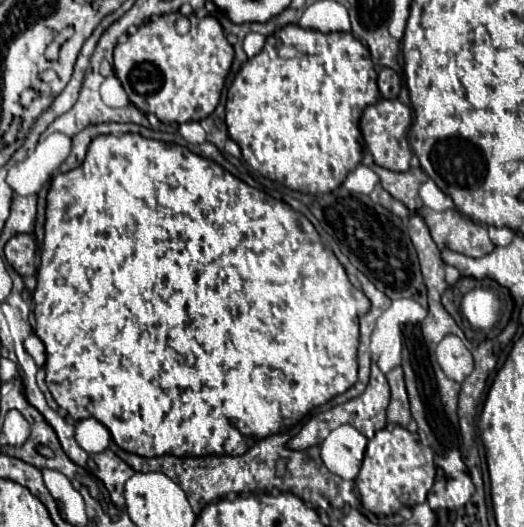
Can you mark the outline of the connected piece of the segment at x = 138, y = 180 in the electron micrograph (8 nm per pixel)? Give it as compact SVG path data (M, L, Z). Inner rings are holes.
M125 133L121 137L115 135L99 135L91 141L85 161L67 171L67 173L59 173L53 177L49 191L47 191L47 211L45 211L45 239L43 239L43 249L41 249L41 265L37 271L37 289L33 293L33 301L35 301L35 335L43 341L45 345L45 383L47 389L51 391L53 399L57 401L57 405L61 409L67 411L67 415L73 421L81 421L87 417L97 419L99 423L103 423L111 437L115 439L115 443L135 455L141 457L155 457L155 455L177 455L177 457L199 457L199 455L243 455L247 449L251 449L255 443L259 443L261 439L281 433L283 425L293 425L299 419L303 419L309 411L313 411L315 407L327 403L329 399L333 399L335 395L345 393L349 387L355 385L357 381L357 347L359 347L359 317L365 315L371 307L371 301L363 295L363 291L359 291L357 287L351 285L343 265L337 261L337 257L327 251L321 245L319 233L315 231L313 223L301 215L299 211L291 209L287 203L269 197L267 193L249 187L247 183L239 181L237 177L233 177L229 171L225 171L221 165L217 165L211 159L199 157L195 153L191 153L187 147L175 145L175 143L163 143L163 141L153 141L153 139L145 139L141 135L133 135L133 133Z

